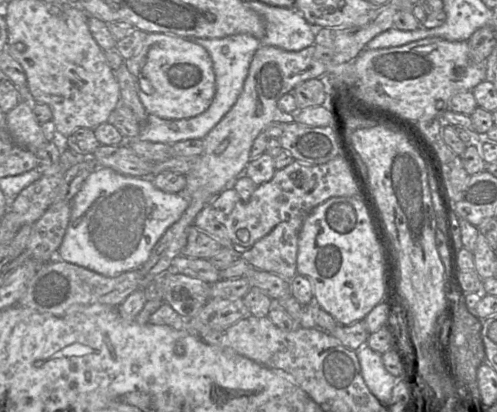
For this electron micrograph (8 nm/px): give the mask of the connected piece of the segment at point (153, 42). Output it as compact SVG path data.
M148 33L125 64L148 115L169 120L192 118L207 110L215 95L215 75L210 55L202 46L186 38Z

